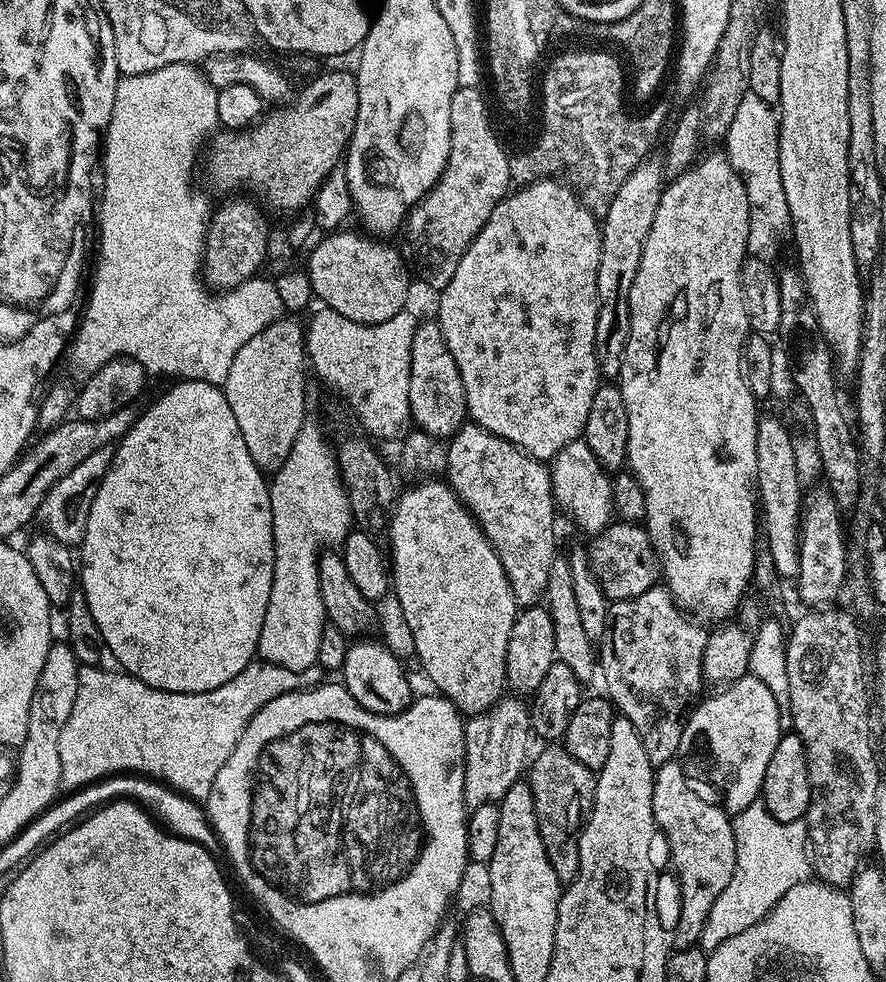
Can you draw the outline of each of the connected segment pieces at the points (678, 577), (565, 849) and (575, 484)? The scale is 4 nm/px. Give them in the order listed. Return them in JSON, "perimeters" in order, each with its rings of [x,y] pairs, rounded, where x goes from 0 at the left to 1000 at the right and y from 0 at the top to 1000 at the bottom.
{"perimeters":[[[[816,154],[791,158],[781,170],[769,179],[762,180],[751,190],[738,218],[738,230],[727,247],[720,279],[716,291],[709,296],[711,312],[711,340],[702,365],[702,377],[698,384],[698,394],[707,409],[707,426],[711,426],[711,446],[709,447],[708,476],[729,503],[729,523],[726,533],[731,547],[740,558],[745,568],[747,591],[755,603],[769,618],[778,622],[791,623],[795,627],[822,629],[831,622],[835,612],[841,610],[840,603],[851,591],[853,580],[853,538],[856,542],[856,502],[853,499],[853,480],[856,479],[856,458],[853,457],[853,420],[854,404],[850,403],[840,373],[840,349],[843,348],[847,335],[840,293],[835,290],[835,274],[839,273],[844,256],[844,199],[834,177],[826,171]]],[[[614,760],[605,771],[603,769],[599,771],[598,781],[594,786],[594,797],[600,804],[607,845],[612,849],[621,882],[625,882],[625,890],[630,890],[633,898],[649,896],[650,887],[655,884],[655,847],[668,825],[668,817],[673,814],[673,791],[674,787],[669,783],[657,780],[657,776],[652,776],[652,772],[648,772],[634,760]]],[[[656,446],[643,450],[622,469],[623,508],[631,520],[637,521],[659,542],[672,544],[683,542],[692,533],[693,518],[691,515],[691,490],[687,482],[670,466],[666,454]]]]}

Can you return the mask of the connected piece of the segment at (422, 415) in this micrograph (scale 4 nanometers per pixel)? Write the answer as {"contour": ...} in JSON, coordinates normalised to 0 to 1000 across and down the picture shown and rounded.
{"contour":[[[491,325],[471,329],[463,360],[463,418],[466,433],[473,439],[509,446],[524,435],[528,428],[526,401],[521,397],[521,381],[512,369],[512,360],[499,344],[499,336]]]}

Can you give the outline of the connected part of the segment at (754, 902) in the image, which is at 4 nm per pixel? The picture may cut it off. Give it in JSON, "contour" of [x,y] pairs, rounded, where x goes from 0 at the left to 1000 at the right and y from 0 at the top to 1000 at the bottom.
{"contour":[[[854,817],[842,821],[842,825],[830,828],[828,842],[831,845],[828,890],[824,894],[819,906],[815,906],[815,910],[810,910],[806,923],[801,923],[797,943],[788,958],[789,964],[793,965],[796,970],[806,968],[815,959],[819,959],[819,955],[828,955],[828,951],[837,951],[837,947],[847,947],[847,943],[851,943],[860,935],[865,935],[865,931],[880,918],[883,910],[887,910],[887,906],[901,902],[906,896],[913,895],[919,884],[918,877],[914,875],[912,840],[907,835],[878,837],[878,833],[874,833],[874,829],[869,829],[869,825],[865,825],[865,821],[860,817]]]}

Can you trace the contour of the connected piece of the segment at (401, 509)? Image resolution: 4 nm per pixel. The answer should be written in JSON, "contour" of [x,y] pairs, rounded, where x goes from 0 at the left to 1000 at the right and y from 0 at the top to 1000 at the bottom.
{"contour":[[[495,488],[471,492],[468,495],[460,495],[456,502],[450,502],[445,516],[440,521],[440,529],[437,531],[436,547],[438,554],[442,557],[440,562],[440,603],[451,614],[451,627],[456,630],[458,638],[465,643],[465,660],[474,671],[474,680],[488,691],[488,697],[493,706],[505,709],[520,726],[536,727],[547,725],[555,717],[559,717],[571,705],[571,658],[576,654],[576,642],[580,637],[585,626],[585,616],[580,609],[580,601],[576,601],[576,593],[571,589],[569,571],[558,559],[555,553],[546,547],[546,541],[542,539],[542,533],[533,525],[533,521],[519,510],[511,497]]]}

